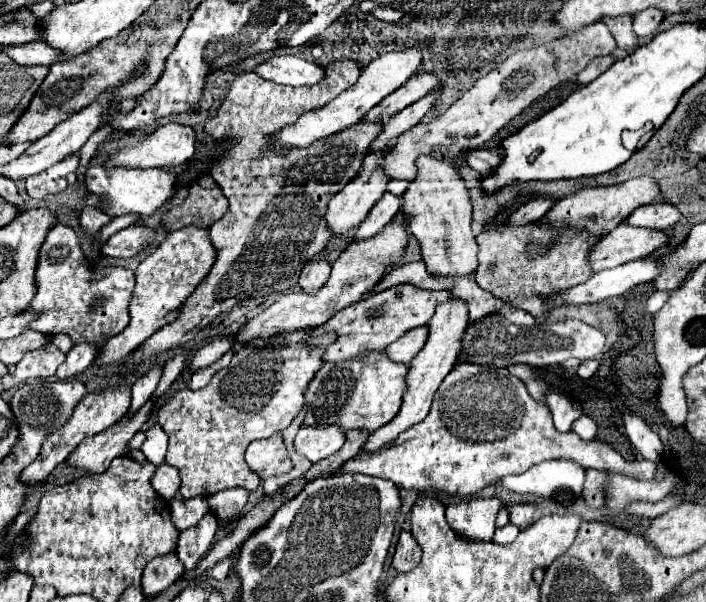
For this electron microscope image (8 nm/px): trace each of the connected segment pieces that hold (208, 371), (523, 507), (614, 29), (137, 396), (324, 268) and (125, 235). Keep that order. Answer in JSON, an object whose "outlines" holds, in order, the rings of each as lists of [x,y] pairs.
{"outlines":[[[[205,368],[203,372],[195,372],[195,376],[191,376],[191,380],[189,380],[189,388],[193,388],[193,390],[203,388],[213,376],[215,376],[215,368]]],[[[517,504],[511,508],[511,522],[519,528],[527,526],[533,518],[533,512],[535,512],[535,504]]],[[[631,14],[615,16],[615,18],[605,18],[605,24],[607,24],[609,32],[613,34],[613,38],[617,40],[619,48],[627,48],[629,52],[635,48],[637,36],[633,34],[633,16]]],[[[165,364],[153,366],[145,376],[141,376],[141,378],[133,384],[133,400],[131,400],[129,412],[133,412],[135,408],[143,406],[143,402],[147,402],[147,400],[153,396],[153,392],[157,390],[159,380],[161,380],[161,376],[163,376],[163,368],[165,368]]],[[[327,260],[307,262],[305,268],[303,268],[303,272],[301,272],[299,286],[305,293],[315,294],[327,282],[329,272],[331,272],[331,266],[329,266]]],[[[129,226],[117,234],[113,234],[107,242],[101,244],[101,254],[113,258],[131,258],[141,248],[145,248],[153,238],[153,232],[141,226]]]]}

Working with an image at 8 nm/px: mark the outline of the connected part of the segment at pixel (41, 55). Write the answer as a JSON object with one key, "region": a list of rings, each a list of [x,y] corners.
{"region":[[[29,42],[29,44],[21,44],[21,46],[9,46],[7,54],[21,66],[33,66],[33,64],[43,64],[43,66],[51,66],[55,62],[59,62],[61,52],[57,52],[55,48],[51,48],[45,42]]]}

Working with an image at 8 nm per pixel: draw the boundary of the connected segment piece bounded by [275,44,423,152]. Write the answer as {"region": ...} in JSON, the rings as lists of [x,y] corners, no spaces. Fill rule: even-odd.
{"region":[[[413,44],[407,50],[387,52],[379,58],[375,58],[373,62],[369,62],[363,68],[361,78],[351,88],[341,92],[339,98],[325,104],[325,108],[319,108],[315,112],[309,112],[309,114],[301,116],[291,128],[283,128],[283,132],[279,132],[279,136],[275,136],[275,144],[277,144],[279,152],[287,152],[287,148],[293,148],[293,146],[309,146],[317,138],[331,136],[331,134],[341,132],[343,128],[359,122],[375,104],[379,104],[379,100],[389,96],[395,88],[403,86],[403,80],[409,80],[409,76],[413,76],[417,72],[417,68],[421,66],[421,58],[423,56],[421,56],[421,46],[419,44]]]}

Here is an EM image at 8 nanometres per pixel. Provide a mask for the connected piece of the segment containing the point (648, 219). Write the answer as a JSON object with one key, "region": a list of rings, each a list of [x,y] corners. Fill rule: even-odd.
{"region":[[[655,202],[655,204],[647,204],[647,206],[633,210],[633,214],[627,218],[627,224],[667,230],[667,228],[675,226],[679,222],[679,218],[681,218],[681,212],[673,204]]]}

